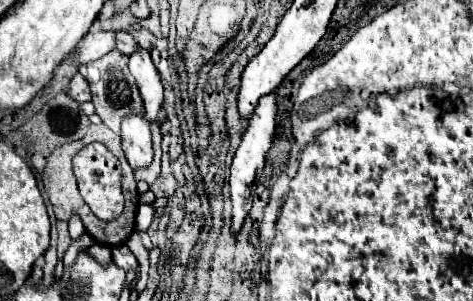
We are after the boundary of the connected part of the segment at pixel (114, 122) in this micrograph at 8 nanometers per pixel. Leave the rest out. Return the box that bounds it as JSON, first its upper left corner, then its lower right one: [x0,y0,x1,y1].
[79,49,143,133]

